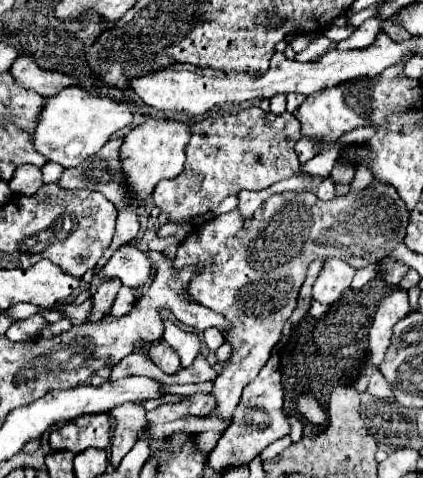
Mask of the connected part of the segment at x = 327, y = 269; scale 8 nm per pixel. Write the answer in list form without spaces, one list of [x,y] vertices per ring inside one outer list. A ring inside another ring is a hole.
[[[326,259],[320,277],[314,283],[314,301],[320,301],[322,305],[332,305],[336,303],[348,289],[352,283],[356,269],[352,265],[348,265],[346,261],[340,259]]]

